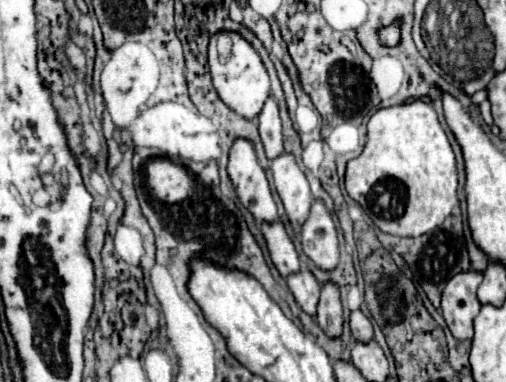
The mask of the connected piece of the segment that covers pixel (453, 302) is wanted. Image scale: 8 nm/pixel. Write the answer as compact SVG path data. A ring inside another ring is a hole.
M468 270L452 276L446 282L446 288L442 292L442 316L446 326L450 328L452 336L458 340L472 338L474 328L472 320L480 312L482 304L476 300L476 288L482 282L482 272Z

